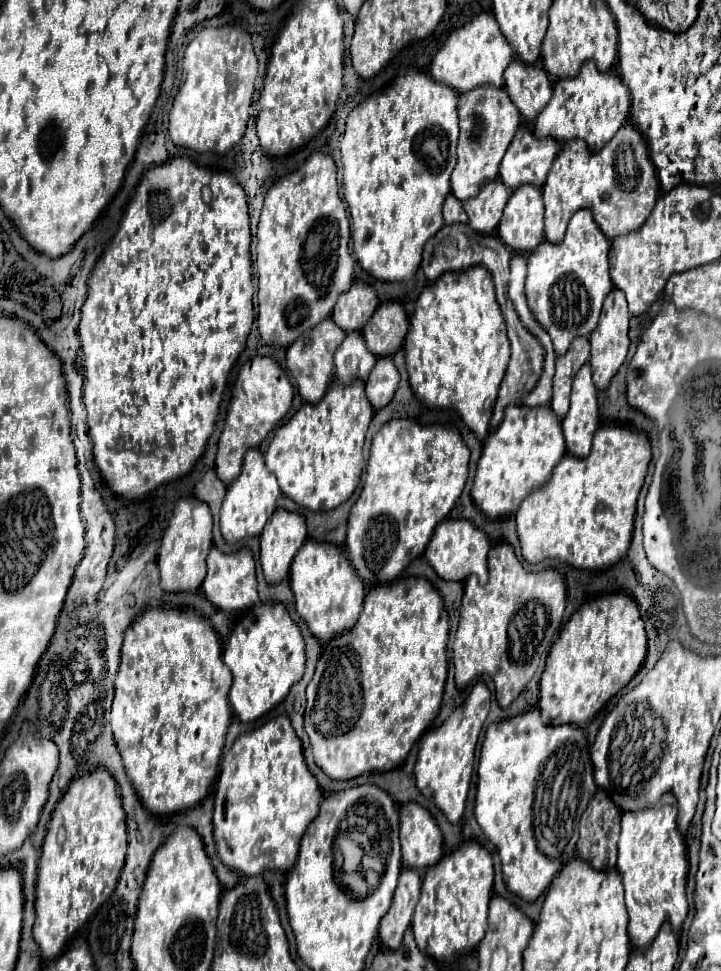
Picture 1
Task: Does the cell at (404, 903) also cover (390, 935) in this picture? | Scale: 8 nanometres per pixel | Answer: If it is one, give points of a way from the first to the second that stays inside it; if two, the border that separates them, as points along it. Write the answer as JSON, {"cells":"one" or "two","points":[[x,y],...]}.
{"cells":"one","points":[[392,921]]}

